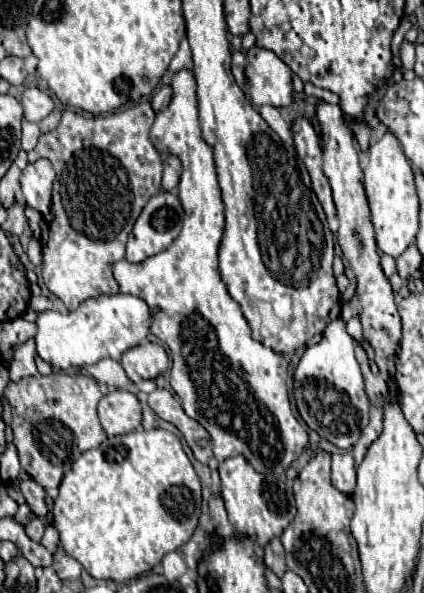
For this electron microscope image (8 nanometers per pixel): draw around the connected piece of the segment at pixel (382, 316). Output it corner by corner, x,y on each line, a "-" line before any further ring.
320,101
316,105
316,119
322,129
322,141
324,141
324,173
332,185
334,203
338,209
338,241
342,247
344,257
350,261
350,267
356,271
358,277
358,289
356,297
350,303
344,303
342,315
354,315
362,321
364,337
376,351
376,363
380,367
380,375
388,383
390,391
396,391
394,385
394,359
398,353
398,341
400,341
400,315
394,303
394,295
390,289
388,279
384,277
380,269
380,257
376,253
376,241
374,241
374,229
370,223
370,209
362,187
362,169
358,151
354,147
354,137
350,129
344,125
344,115
338,105

